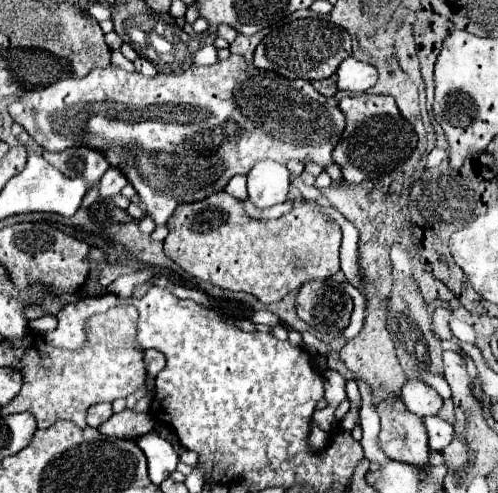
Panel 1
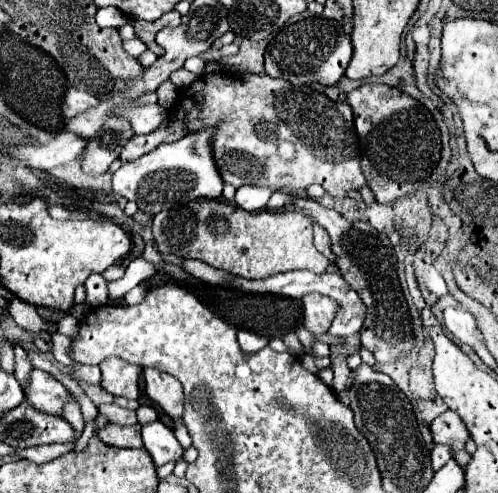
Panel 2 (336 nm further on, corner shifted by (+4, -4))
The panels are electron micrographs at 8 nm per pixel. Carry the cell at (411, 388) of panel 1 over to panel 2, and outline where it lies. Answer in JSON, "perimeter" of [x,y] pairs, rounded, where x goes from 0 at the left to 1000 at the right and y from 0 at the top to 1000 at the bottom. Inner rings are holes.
{"perimeter":[[[892,834],[888,842],[880,842],[863,858],[863,878],[867,878],[871,899],[900,903],[908,915],[932,911],[932,899],[944,886],[936,862],[912,834]]]}

